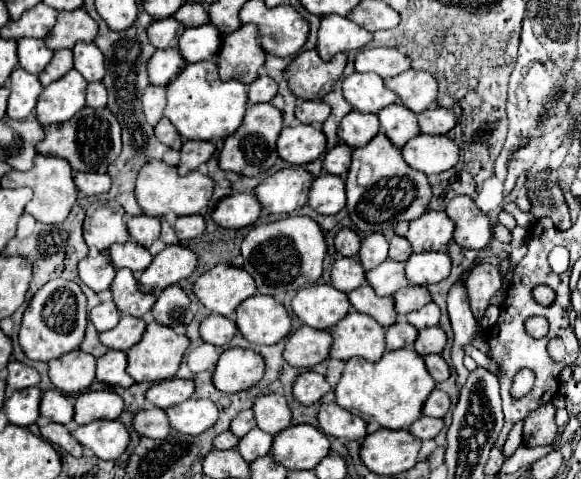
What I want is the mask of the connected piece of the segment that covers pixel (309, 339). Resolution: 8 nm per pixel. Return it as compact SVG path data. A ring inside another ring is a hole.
M301 326L295 330L283 350L283 358L293 368L309 370L315 364L329 358L331 350L331 334L325 330L313 330L307 326Z

